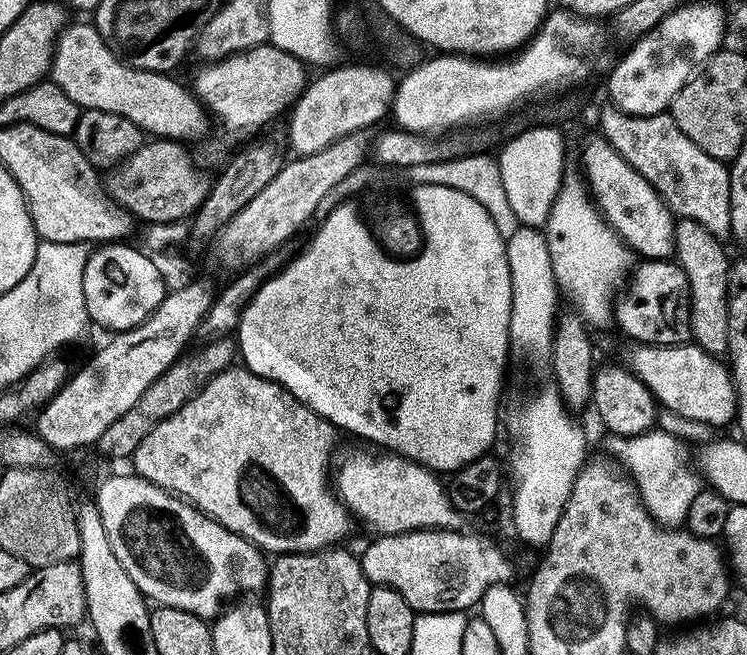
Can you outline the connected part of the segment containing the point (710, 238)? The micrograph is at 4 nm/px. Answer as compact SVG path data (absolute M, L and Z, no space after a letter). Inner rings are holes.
M680 220L676 226L675 259L686 270L692 286L692 340L713 354L729 351L728 274L730 259L724 253L721 237L693 220Z

